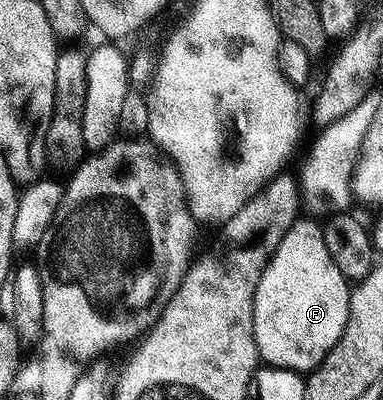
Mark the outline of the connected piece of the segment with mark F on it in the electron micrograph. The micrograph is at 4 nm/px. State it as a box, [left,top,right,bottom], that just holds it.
[254,219,351,374]

